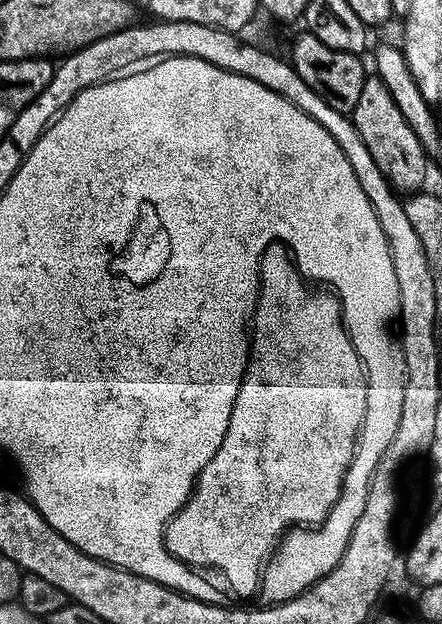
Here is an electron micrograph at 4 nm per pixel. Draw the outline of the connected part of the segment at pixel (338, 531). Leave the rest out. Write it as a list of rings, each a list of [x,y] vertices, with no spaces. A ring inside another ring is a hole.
[[[343,491],[334,509],[325,520],[324,526],[309,528],[294,528],[287,531],[276,550],[269,557],[262,576],[261,589],[258,598],[268,606],[284,604],[300,596],[338,564],[348,549],[349,540],[353,536],[354,526],[365,510],[365,493]]]

